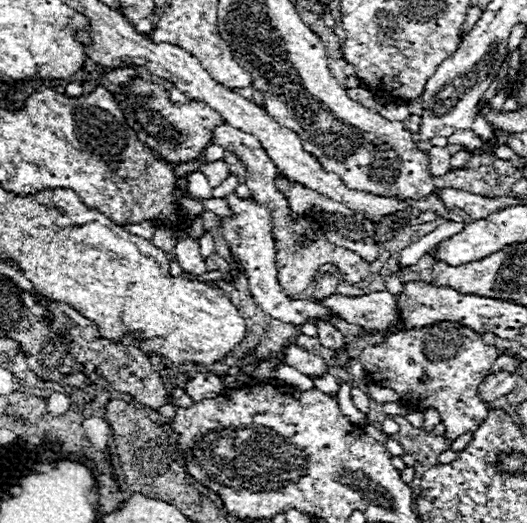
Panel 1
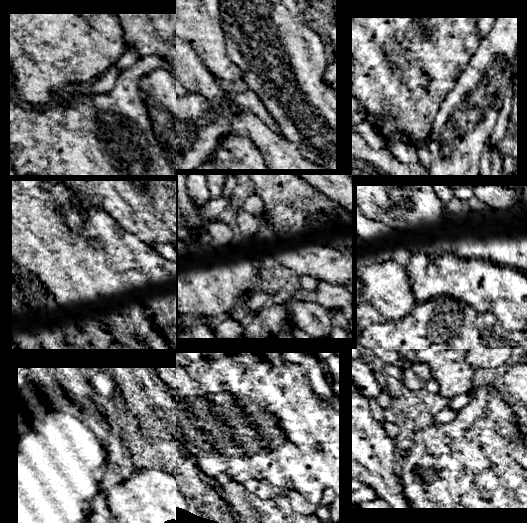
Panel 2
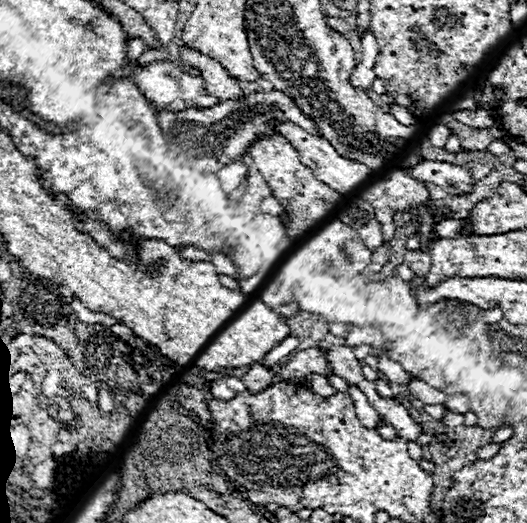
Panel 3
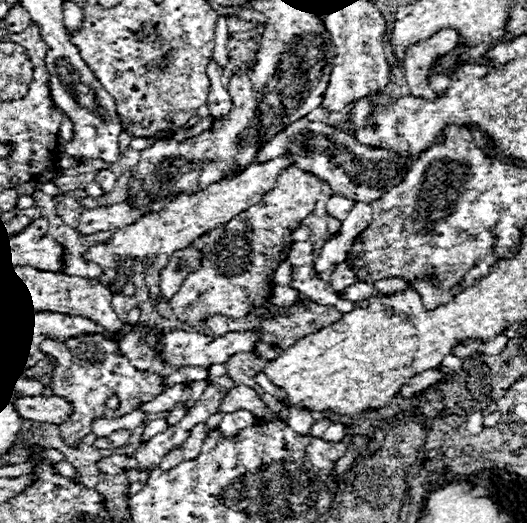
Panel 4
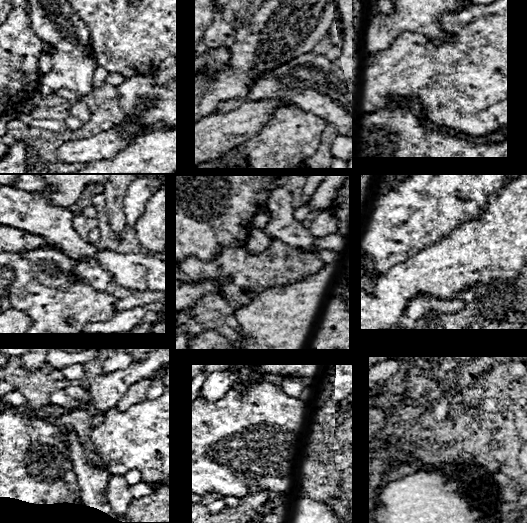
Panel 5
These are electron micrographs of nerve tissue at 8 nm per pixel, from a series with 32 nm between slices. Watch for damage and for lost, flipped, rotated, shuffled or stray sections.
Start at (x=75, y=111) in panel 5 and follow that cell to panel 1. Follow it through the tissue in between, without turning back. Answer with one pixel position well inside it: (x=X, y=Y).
(x=441, y=158)

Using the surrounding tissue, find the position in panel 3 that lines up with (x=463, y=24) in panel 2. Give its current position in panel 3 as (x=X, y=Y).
(x=494, y=19)

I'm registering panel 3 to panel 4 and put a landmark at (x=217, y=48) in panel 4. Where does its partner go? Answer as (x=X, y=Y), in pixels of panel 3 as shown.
(x=366, y=24)

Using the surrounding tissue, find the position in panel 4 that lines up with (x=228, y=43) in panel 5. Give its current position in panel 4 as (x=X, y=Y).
(x=229, y=110)

